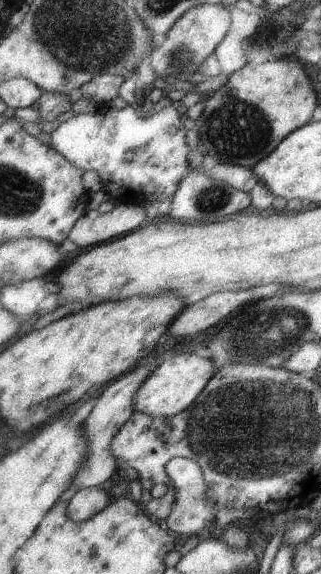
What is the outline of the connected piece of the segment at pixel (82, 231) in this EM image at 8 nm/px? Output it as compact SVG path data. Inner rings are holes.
M121 203L108 213L88 209L75 223L68 238L79 248L89 248L139 229L145 220L145 208L139 204Z

